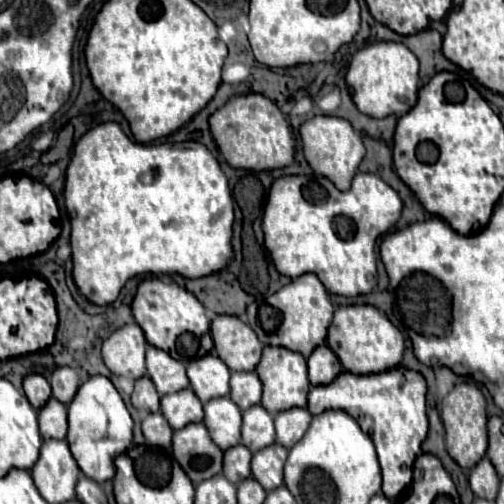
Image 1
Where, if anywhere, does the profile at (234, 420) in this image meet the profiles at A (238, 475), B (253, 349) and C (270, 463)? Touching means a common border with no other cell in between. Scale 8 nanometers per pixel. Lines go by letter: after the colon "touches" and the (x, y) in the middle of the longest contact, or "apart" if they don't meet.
A: touches (231, 447)
B: apart
C: apart

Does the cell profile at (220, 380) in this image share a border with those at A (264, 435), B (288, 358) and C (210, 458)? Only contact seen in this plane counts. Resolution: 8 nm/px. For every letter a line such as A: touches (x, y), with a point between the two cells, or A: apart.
A: apart
B: apart
C: apart

